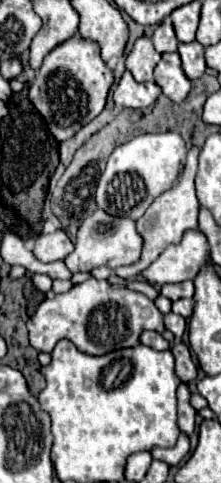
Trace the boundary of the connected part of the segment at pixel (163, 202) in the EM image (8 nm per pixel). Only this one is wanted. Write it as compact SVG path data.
M192 148L188 152L188 162L186 162L186 170L184 170L184 176L180 180L178 186L170 188L168 192L164 192L162 196L158 196L150 206L148 210L144 212L144 216L136 222L136 230L138 234L144 238L144 246L142 246L142 256L138 262L130 264L130 266L124 266L124 268L116 268L114 270L101 266L92 270L91 275L96 279L108 279L112 275L117 275L120 278L136 278L142 274L142 270L146 270L158 256L160 252L170 246L170 244L176 244L180 242L182 234L188 230L188 228L194 228L198 226L198 208L200 208L200 202L196 198L196 192L194 192L194 176L196 176L196 166L198 166L198 148Z

